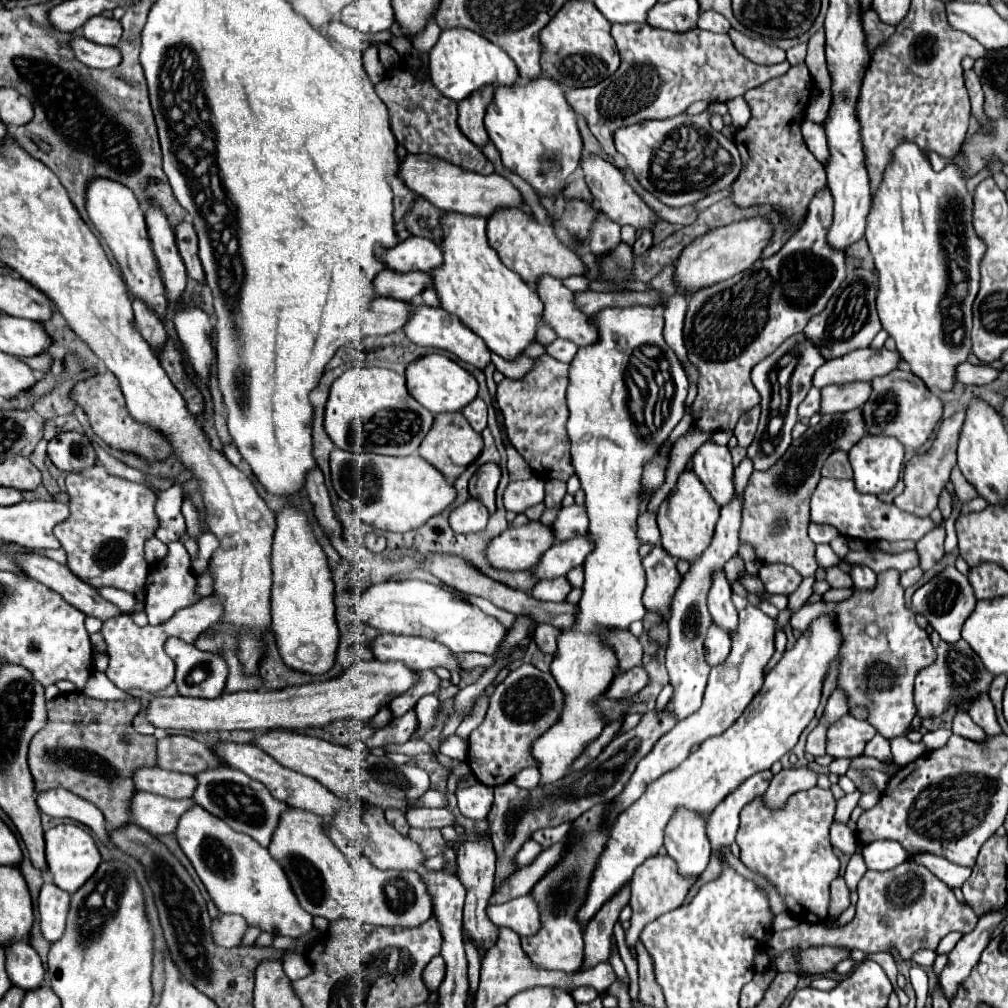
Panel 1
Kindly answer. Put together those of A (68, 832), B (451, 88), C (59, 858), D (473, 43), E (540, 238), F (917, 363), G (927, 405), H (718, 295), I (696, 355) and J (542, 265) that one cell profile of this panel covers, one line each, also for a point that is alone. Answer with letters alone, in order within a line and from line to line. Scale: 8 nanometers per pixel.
A C
B D
E J
F
G
H I

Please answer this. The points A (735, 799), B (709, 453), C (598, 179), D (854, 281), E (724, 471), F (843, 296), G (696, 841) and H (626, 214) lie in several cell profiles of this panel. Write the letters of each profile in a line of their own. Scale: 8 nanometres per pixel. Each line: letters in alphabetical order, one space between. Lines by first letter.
A
B E
C H
D F
G

